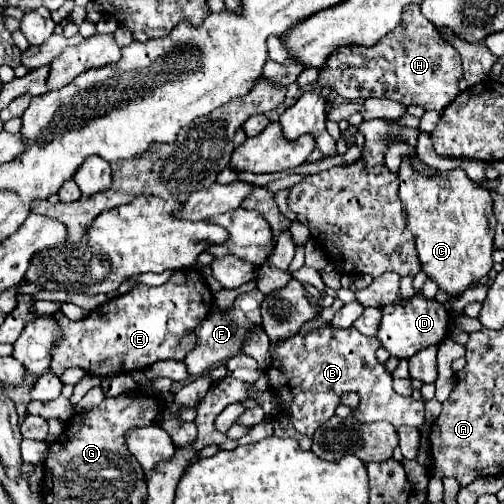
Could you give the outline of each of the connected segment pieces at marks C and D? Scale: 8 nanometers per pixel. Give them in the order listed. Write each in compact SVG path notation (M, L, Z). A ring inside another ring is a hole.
M408 156L400 164L400 200L406 214L406 228L416 238L416 250L422 272L438 284L438 290L452 298L478 286L482 276L492 270L496 220L492 214L492 196L478 188L462 170L428 176L410 168Z
M416 294L406 306L384 306L382 308L382 322L376 332L376 338L382 346L396 358L410 358L422 348L440 344L446 336L446 324L450 314L444 310L442 304L436 300L426 300L422 294Z

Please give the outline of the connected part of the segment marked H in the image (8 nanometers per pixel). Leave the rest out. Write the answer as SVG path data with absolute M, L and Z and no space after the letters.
M418 4L406 8L406 18L402 18L392 32L378 40L378 46L340 48L340 52L326 60L318 82L354 102L362 102L366 98L388 98L404 106L420 104L424 110L442 112L446 104L460 94L460 54L452 44L442 40L434 24L430 24L418 8Z

